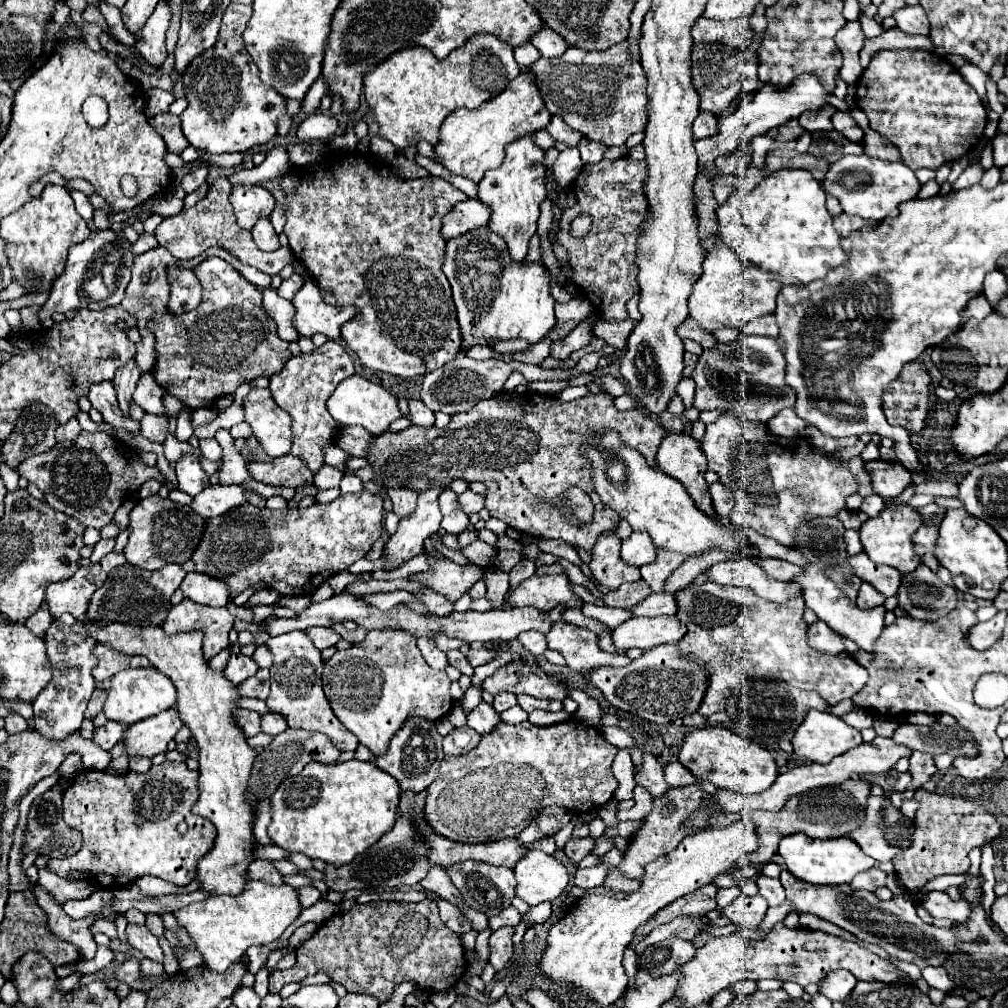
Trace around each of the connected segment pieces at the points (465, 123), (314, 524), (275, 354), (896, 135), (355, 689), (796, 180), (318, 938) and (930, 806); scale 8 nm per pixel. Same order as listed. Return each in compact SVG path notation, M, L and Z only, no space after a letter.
M522 69L520 75L512 79L510 85L492 101L486 101L476 109L462 107L446 117L440 129L440 143L436 145L438 163L456 175L479 183L484 171L502 165L504 147L508 143L516 141L518 137L524 137L526 133L546 129L550 119L552 115L548 113L542 101L536 81L532 81L532 73L528 69Z
M358 491L340 495L332 503L314 503L308 509L280 509L270 511L268 507L258 509L254 505L240 505L230 509L220 517L212 517L204 525L204 535L192 553L194 571L208 577L220 579L228 587L230 599L240 595L244 589L252 587L254 591L268 589L280 595L312 595L328 577L346 571L354 561L362 559L372 543L382 533L382 499L378 495Z
M208 259L194 269L198 281L204 281L202 303L196 311L172 315L164 313L150 321L150 329L156 335L156 365L154 377L168 393L176 395L186 407L214 407L214 403L228 393L234 393L244 381L254 381L256 377L272 377L284 363L292 357L288 343L278 337L276 323L262 307L262 291L246 281L232 265L222 259Z
M884 50L874 55L858 81L856 105L868 115L870 127L886 135L900 149L904 165L914 171L920 167L938 169L940 165L970 153L984 137L988 121L980 95L962 79L962 75L946 59L923 50Z
M398 629L368 631L364 643L352 645L348 651L338 651L328 659L322 677L334 715L374 757L382 757L388 751L390 739L402 729L408 717L438 721L454 707L448 675L432 669L424 661L416 639Z
M782 169L756 185L752 191L734 191L726 203L716 209L720 237L726 247L730 247L740 259L788 279L798 279L800 283L812 283L822 279L828 269L848 261L846 253L840 249L840 235L832 227L832 217L826 211L826 193L822 185L804 169Z
M426 899L420 903L378 901L378 903L354 905L352 911L338 913L326 919L318 927L318 931L308 941L304 941L294 953L296 953L294 967L286 971L274 971L270 975L270 993L278 993L288 983L300 983L308 975L324 973L332 981L344 985L348 993L370 995L370 997L376 997L380 1003L384 1003L384 1001L390 1001L394 989L404 981L410 981L428 993L446 991L452 985L456 985L458 979L462 979L468 965L460 937L442 923L438 915L438 905L432 899Z
M918 789L914 799L920 803L920 807L916 811L912 841L902 855L896 855L892 859L896 875L904 887L908 887L908 885L920 887L922 879L934 879L938 875L968 873L970 849L984 845L986 841L998 837L1002 831L996 817L992 817L976 801L966 801L962 797L940 797L940 795L928 793L924 789Z

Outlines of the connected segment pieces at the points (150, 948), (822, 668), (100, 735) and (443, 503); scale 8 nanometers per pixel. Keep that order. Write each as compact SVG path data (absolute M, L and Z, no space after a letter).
M128 925L126 927L126 937L128 943L138 949L144 957L152 959L152 961L164 961L164 953L158 945L158 939L144 927L144 925Z
M706 581L698 587L688 585L684 593L676 593L676 599L680 601L676 617L688 627L678 647L682 653L692 653L696 659L708 663L708 693L698 709L704 717L724 711L728 693L738 687L746 675L780 679L798 689L816 691L830 705L854 697L868 681L868 671L848 653L828 657L808 649L808 625L802 619L804 601L800 597L776 605L760 599L750 589L722 587Z
M108 721L104 727L94 729L92 741L94 741L100 749L110 751L110 749L120 741L124 729L126 729L126 725L120 725L120 723L116 723L116 721Z
M446 487L440 493L438 501L440 501L440 511L442 511L442 523L440 523L442 529L446 533L456 533L456 535L462 533L462 531L466 531L468 515L460 509L458 495L450 487Z

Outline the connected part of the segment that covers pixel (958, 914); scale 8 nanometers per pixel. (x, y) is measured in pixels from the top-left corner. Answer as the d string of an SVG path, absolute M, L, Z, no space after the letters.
M938 891L928 893L922 899L922 907L934 919L952 919L956 923L968 921L968 913L970 913L970 905L966 905L966 901L950 899L946 893L938 893Z

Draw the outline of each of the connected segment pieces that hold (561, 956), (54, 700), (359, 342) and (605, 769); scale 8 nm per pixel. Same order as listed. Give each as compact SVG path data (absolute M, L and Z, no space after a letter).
M738 821L724 829L704 829L688 835L676 849L646 867L642 887L618 901L602 895L584 895L568 907L566 915L550 927L538 975L580 989L600 1007L614 1005L628 987L622 967L624 949L634 939L634 931L668 903L714 881L716 875L732 867L742 855L756 851L756 829L752 821Z
M68 613L52 621L44 641L46 641L46 653L50 657L54 677L48 683L48 689L44 689L44 693L40 693L40 697L36 697L36 701L32 703L34 731L38 731L42 737L50 741L64 741L70 733L80 729L80 723L84 719L84 709L94 691L92 667L96 665L96 657L92 655L92 649L96 641L92 641L84 623L76 621Z
M336 151L332 155L320 157L318 161L306 165L306 167L294 167L294 163L290 163L288 175L296 173L298 175L298 187L296 187L296 195L294 199L288 199L280 187L282 175L276 179L268 179L262 181L260 185L270 191L276 199L276 203L282 203L286 207L284 215L286 215L286 227L284 233L290 241L290 249L294 253L294 257L304 263L304 267L308 269L308 273L312 275L312 279L316 281L316 285L320 287L320 293L324 297L324 301L328 301L330 305L354 305L358 307L358 315L342 325L342 339L346 341L346 345L360 357L360 361L376 371L384 371L390 375L398 375L398 377L416 377L416 375L424 375L430 373L434 369L444 367L448 361L452 361L458 353L460 353L460 327L456 325L456 307L452 305L452 295L450 295L450 283L446 279L446 275L442 273L442 265L444 265L444 251L446 251L446 243L440 237L440 225L442 225L442 217L452 211L452 207L460 201L466 201L468 195L462 193L460 189L456 189L454 185L450 185L448 181L440 179L440 177L424 177L424 179L402 179L398 177L398 173L394 169L390 169L390 163L386 161L378 161L374 157L366 157L366 155L358 155L358 153L350 153L350 151Z
M568 719L556 725L538 727L530 721L520 725L500 723L494 733L482 737L478 747L460 757L446 757L440 767L440 781L428 787L424 803L424 819L436 835L458 843L488 843L506 837L516 837L524 831L540 809L558 805L570 813L586 813L606 805L618 787L612 775L612 761L618 747L610 745L596 727L584 725L578 719Z

